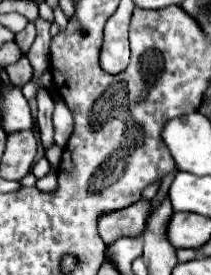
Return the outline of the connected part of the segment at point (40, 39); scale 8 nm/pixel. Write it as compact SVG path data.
M37 17L35 19L35 29L37 29L37 39L31 47L31 51L27 53L35 73L41 73L45 69L49 69L49 41L51 41L51 35L49 35L49 27L51 23L45 21L43 17Z

